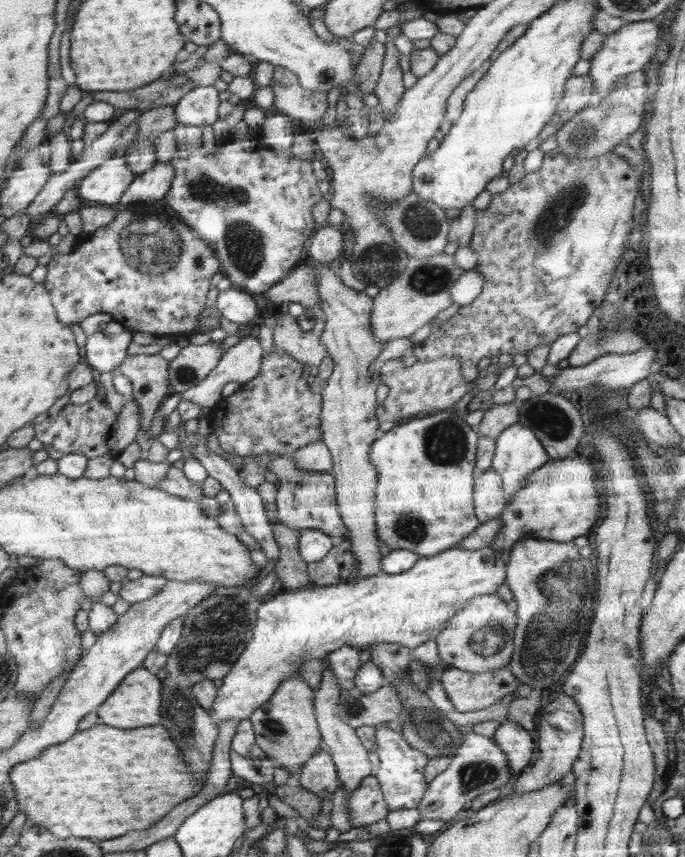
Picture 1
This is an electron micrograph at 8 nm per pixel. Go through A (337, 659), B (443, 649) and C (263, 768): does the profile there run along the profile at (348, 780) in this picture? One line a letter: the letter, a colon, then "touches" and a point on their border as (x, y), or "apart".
A: touches (332, 672)
B: apart
C: apart

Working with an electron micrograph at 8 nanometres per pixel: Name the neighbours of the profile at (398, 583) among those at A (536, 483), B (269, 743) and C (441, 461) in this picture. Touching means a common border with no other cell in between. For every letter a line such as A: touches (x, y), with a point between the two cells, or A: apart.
A: touches (497, 552)
B: touches (273, 694)
C: touches (439, 552)

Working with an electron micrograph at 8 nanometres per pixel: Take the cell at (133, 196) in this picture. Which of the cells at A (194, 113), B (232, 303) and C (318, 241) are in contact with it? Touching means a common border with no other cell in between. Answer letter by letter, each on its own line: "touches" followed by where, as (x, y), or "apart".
A: apart
B: apart
C: apart

